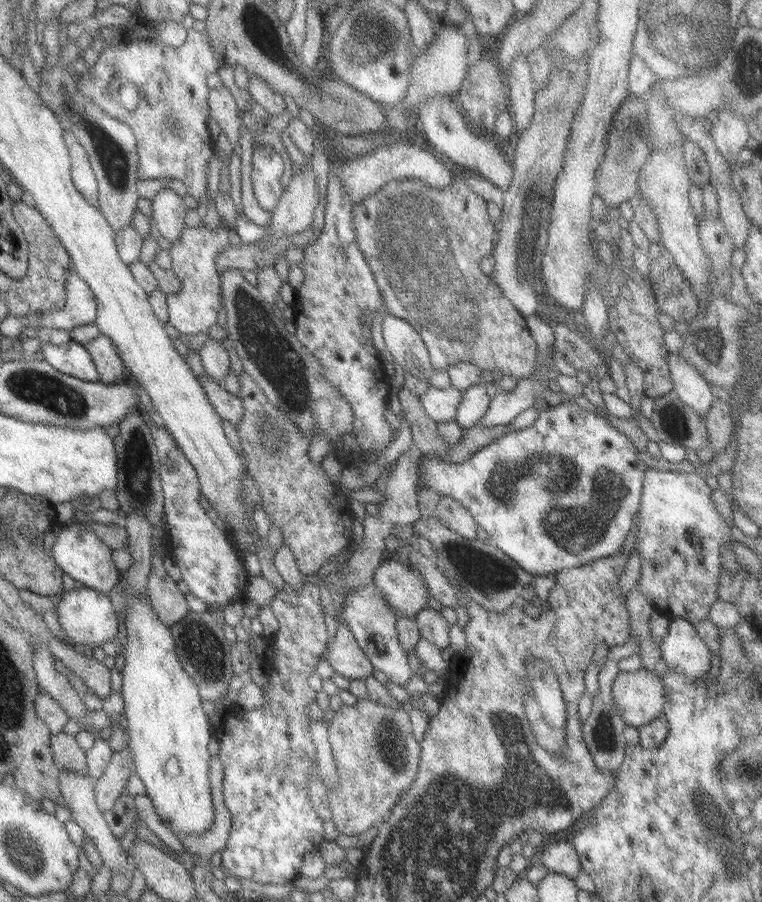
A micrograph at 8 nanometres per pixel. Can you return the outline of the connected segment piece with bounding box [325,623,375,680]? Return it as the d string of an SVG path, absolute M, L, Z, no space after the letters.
M337 623L336 635L328 643L330 646L325 660L328 660L336 674L362 680L373 674L375 668L358 646L346 623Z

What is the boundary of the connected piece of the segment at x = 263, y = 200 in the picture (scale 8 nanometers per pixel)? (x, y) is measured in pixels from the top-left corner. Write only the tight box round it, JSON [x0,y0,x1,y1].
[251,146,284,212]

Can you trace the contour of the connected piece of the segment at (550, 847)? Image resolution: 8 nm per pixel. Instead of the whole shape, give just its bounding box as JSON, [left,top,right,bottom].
[536,841,580,880]

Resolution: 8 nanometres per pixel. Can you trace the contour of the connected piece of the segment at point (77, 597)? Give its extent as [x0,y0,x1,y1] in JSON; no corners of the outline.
[54,587,118,649]

